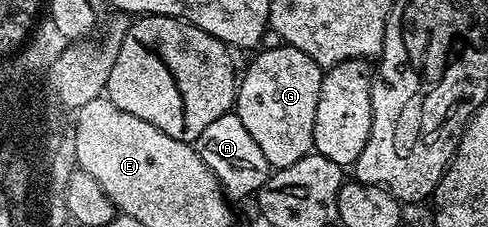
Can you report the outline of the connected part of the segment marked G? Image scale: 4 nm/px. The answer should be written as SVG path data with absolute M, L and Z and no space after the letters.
M275 43L272 49L262 49L254 54L256 57L248 63L247 70L244 73L242 70L238 78L233 111L239 116L241 123L245 123L245 131L253 135L257 147L261 147L272 170L284 169L289 167L289 163L297 163L297 159L312 152L317 99L321 91L324 70L316 61L309 59L305 51L297 51L297 47L292 45Z

